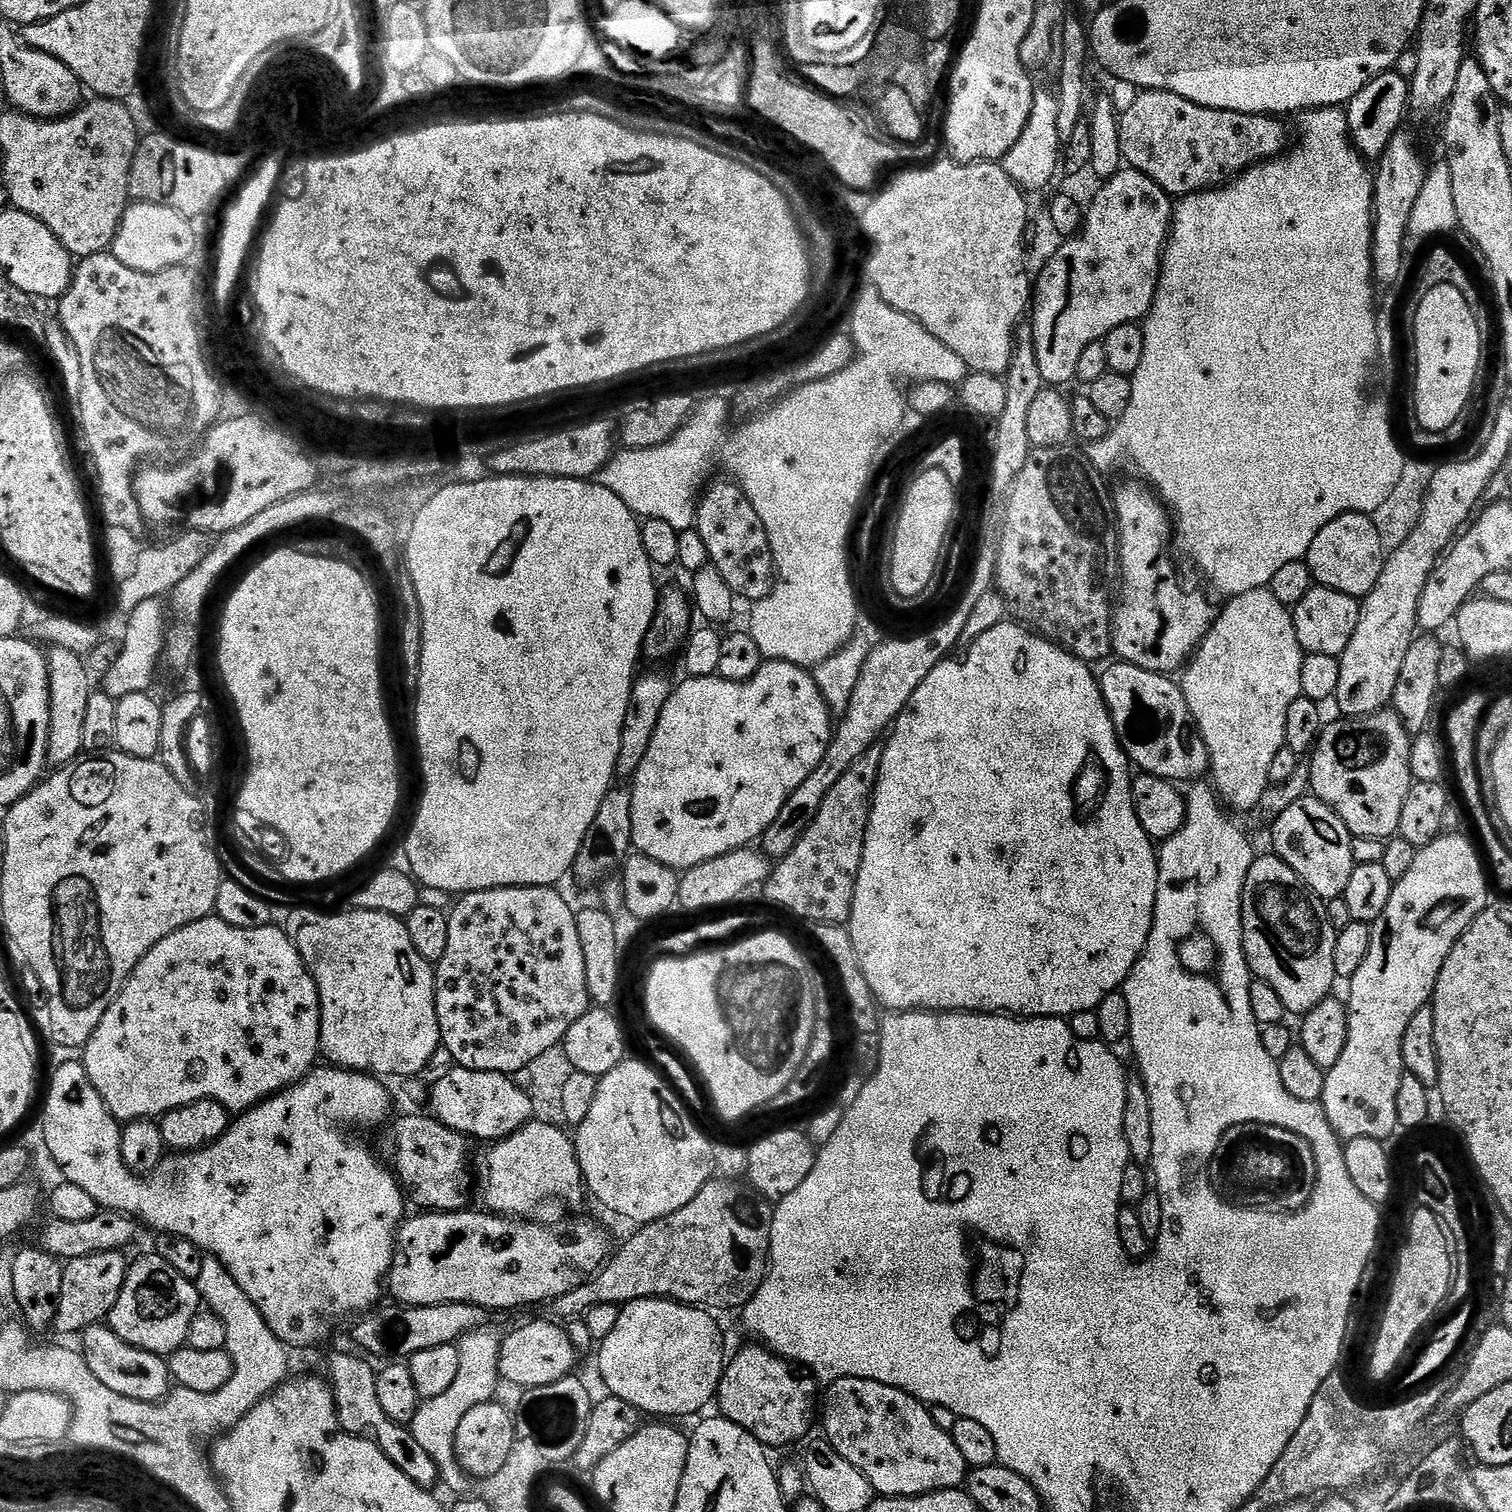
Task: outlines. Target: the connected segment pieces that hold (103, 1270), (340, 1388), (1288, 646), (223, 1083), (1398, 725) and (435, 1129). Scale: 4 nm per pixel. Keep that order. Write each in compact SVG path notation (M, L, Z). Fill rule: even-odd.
M123 1251L103 1252L102 1254L86 1254L86 1258L74 1258L63 1265L62 1286L64 1291L56 1299L56 1319L54 1328L60 1332L73 1332L79 1334L92 1324L101 1323L112 1313L112 1307L118 1302L118 1294L124 1285L128 1273L129 1257L124 1257Z
M336 1352L328 1360L326 1383L332 1390L336 1417L340 1420L341 1428L351 1436L360 1436L374 1442L374 1446L378 1446L378 1450L382 1450L382 1454L386 1454L386 1458L390 1458L390 1462L394 1462L394 1466L398 1466L398 1470L402 1470L410 1482L429 1490L435 1489L435 1484L439 1485L441 1478L434 1458L426 1454L409 1425L394 1422L394 1418L389 1418L383 1412L382 1405L378 1403L377 1369L371 1368L363 1355L352 1352Z
M1268 588L1243 592L1242 594L1231 597L1225 604L1228 605L1225 608L1221 607L1219 609L1216 621L1212 623L1212 629L1206 634L1206 638L1200 644L1199 648L1196 649L1192 659L1188 661L1186 667L1183 669L1182 677L1184 676L1184 680L1181 679L1179 685L1180 689L1184 691L1186 706L1190 706L1192 721L1195 722L1196 729L1198 729L1200 736L1208 747L1210 777L1212 776L1213 780L1211 780L1211 783L1214 785L1219 799L1233 813L1251 813L1258 806L1258 798L1262 798L1262 794L1270 787L1270 766L1273 765L1274 756L1286 747L1284 742L1286 738L1286 713L1290 711L1290 706L1294 703L1294 698L1300 696L1300 691L1302 690L1302 662L1306 653L1298 642L1298 634L1294 630L1294 622L1292 621L1292 612L1290 611L1289 605L1278 602L1278 598L1274 598L1274 594Z
M213 914L190 926L182 926L174 934L162 938L162 942L158 942L144 955L142 962L138 962L136 969L128 975L128 981L111 997L106 1014L102 1014L94 1034L82 1049L82 1063L94 1090L98 1090L102 1102L106 1102L112 1117L121 1122L127 1122L159 1118L165 1116L170 1110L199 1100L218 1102L232 1114L246 1112L255 1104L261 1104L268 1097L275 1096L282 1089L303 1080L312 1071L320 1055L318 990L314 978L308 973L304 959L298 954L294 942L290 942L287 931L279 926L270 928L230 926Z
M1385 710L1369 716L1336 718L1331 724L1332 721L1321 731L1316 739L1316 747L1310 753L1312 764L1307 765L1307 770L1311 795L1330 806L1330 810L1334 810L1334 814L1346 822L1353 836L1383 841L1395 837L1400 831L1406 794L1410 794L1414 783L1410 766L1413 737L1404 727L1404 721L1394 710Z
M400 1114L396 1125L388 1132L392 1143L392 1164L394 1175L400 1182L401 1189L409 1201L417 1204L417 1209L434 1212L462 1212L469 1207L468 1191L473 1191L474 1180L468 1177L469 1137L461 1132L450 1130L431 1114Z

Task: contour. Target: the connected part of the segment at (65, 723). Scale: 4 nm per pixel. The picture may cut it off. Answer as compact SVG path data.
M49 647L48 689L50 690L50 726L48 727L48 759L52 766L71 764L84 752L82 746L82 725L86 718L86 705L90 702L94 685L88 681L89 665L85 657L70 650Z

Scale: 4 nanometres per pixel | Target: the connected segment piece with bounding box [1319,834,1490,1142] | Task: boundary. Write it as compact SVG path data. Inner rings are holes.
M1442 834L1417 851L1410 870L1393 883L1386 910L1382 910L1376 923L1371 925L1372 941L1366 962L1358 966L1347 985L1346 1007L1349 1014L1346 1050L1342 1050L1342 1058L1338 1058L1338 1062L1325 1071L1324 1093L1319 1098L1330 1126L1334 1126L1345 1142L1354 1138L1387 1141L1388 1135L1397 1131L1398 1086L1402 1086L1402 1077L1406 1075L1402 1062L1402 1038L1406 1034L1406 1026L1410 1026L1410 1018L1414 1018L1418 1010L1429 1007L1438 974L1442 974L1442 966L1446 958L1450 958L1450 950L1454 950L1458 938L1462 938L1474 918L1478 918L1478 914L1482 914L1482 910L1490 903L1490 876L1485 861L1477 845L1472 845L1462 835Z

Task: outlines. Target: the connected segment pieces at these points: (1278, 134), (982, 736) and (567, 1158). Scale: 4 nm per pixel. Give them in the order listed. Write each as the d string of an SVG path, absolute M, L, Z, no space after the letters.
M1140 90L1134 106L1118 117L1123 163L1146 174L1146 178L1150 178L1173 198L1206 192L1209 188L1218 188L1221 184L1235 180L1255 164L1262 164L1265 160L1281 155L1289 143L1283 119L1198 106L1178 94L1162 90Z
M1005 622L994 626L994 630L986 630L986 634L982 634L982 638L978 638L973 644L967 645L966 651L968 653L961 660L956 660L957 658L943 660L941 664L934 666L934 670L930 670L930 674L926 674L922 686L918 686L918 690L914 690L910 702L901 710L899 718L892 725L886 739L883 741L878 782L872 795L872 809L866 826L866 838L862 846L862 866L858 870L858 878L854 886L852 913L846 925L850 938L854 942L854 954L858 958L860 969L870 986L870 990L876 995L877 1005L884 1010L892 1008L888 1010L893 1013L986 1012L989 1014L1011 1014L1017 1018L1067 1018L1079 1012L1094 1012L1102 1002L1102 998L1106 998L1114 991L1123 989L1124 980L1144 952L1144 947L1150 938L1150 930L1154 922L1154 910L1156 909L1156 899L1158 898L1158 878L1160 877L1158 848L1152 837L1146 834L1146 830L1142 830L1142 822L1138 822L1138 814L1132 801L1131 779L1126 778L1126 780L1116 781L1113 779L1110 784L1110 790L1105 791L1091 813L1093 816L1085 824L1076 817L1078 805L1073 788L1080 772L1090 764L1088 755L1091 754L1092 748L1098 747L1099 744L1115 745L1117 743L1116 727L1112 721L1112 715L1104 701L1097 673L1095 671L1092 673L1092 668L1085 661L1080 660L1079 657L1072 652L1068 652L1067 649L1052 643L1043 636L1037 636L1035 632L1015 622Z
M536 1118L504 1140L485 1147L488 1149L480 1160L478 1192L480 1188L487 1211L509 1218L528 1218L547 1200L565 1200L568 1204L586 1200L584 1175L578 1166L573 1137L557 1124L543 1124Z

